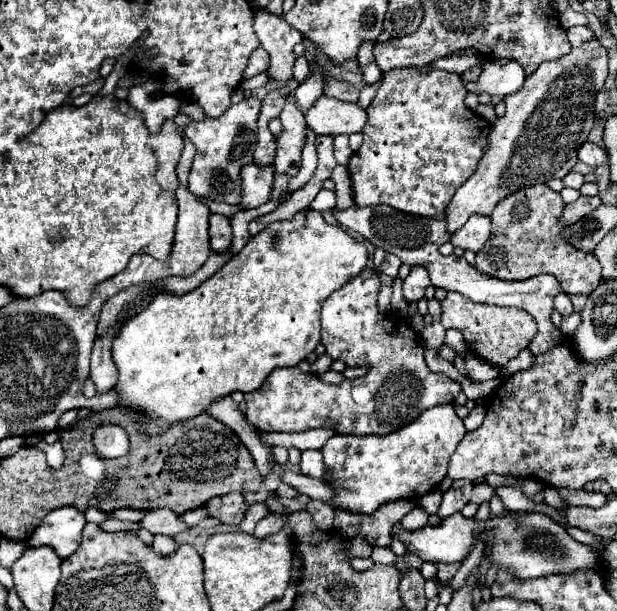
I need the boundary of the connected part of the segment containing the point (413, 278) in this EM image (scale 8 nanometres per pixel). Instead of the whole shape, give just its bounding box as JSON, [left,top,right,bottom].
[403,268,429,302]

